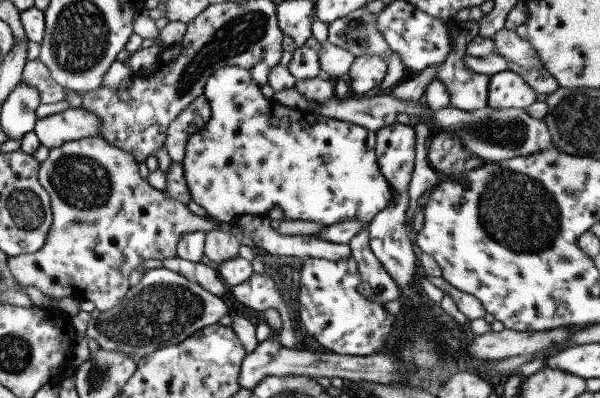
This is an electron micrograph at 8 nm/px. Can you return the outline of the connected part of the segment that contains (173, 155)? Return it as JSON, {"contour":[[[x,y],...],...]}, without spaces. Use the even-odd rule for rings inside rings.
{"contour":[[[201,95],[196,97],[183,111],[180,111],[179,115],[167,125],[163,147],[171,161],[179,164],[184,162],[187,137],[203,129],[209,117],[208,101]]]}

